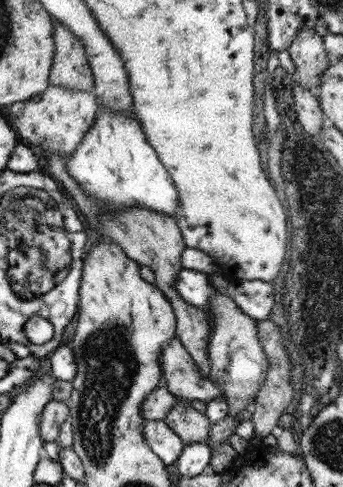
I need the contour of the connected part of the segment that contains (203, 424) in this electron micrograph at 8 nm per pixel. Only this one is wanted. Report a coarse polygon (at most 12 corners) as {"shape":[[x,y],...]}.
{"shape":[[178,397],[163,421],[184,445],[210,445],[209,418]]}

